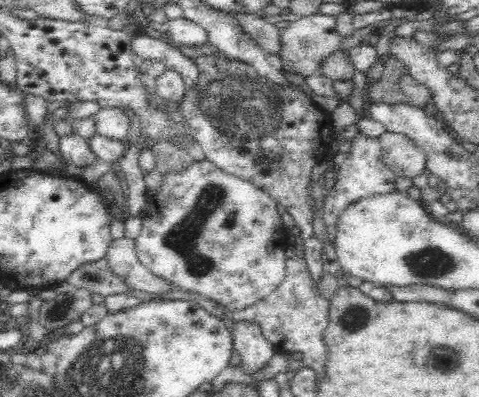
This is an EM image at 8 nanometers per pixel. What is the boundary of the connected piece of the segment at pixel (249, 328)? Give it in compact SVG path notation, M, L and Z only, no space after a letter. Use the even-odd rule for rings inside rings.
M256 321L229 322L233 334L233 347L241 358L241 367L248 371L262 368L278 350L262 333Z

